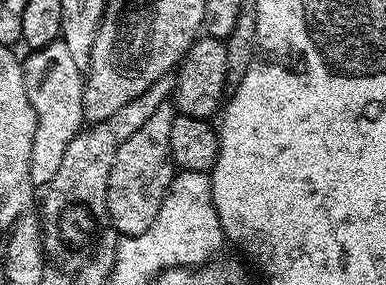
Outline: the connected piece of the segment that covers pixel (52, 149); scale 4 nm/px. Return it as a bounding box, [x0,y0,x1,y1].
[23,40,85,188]

